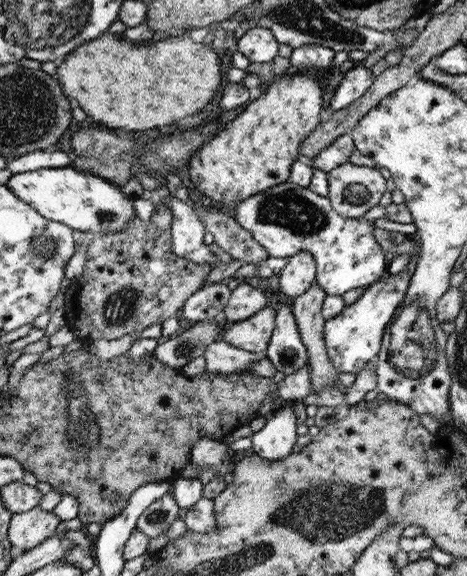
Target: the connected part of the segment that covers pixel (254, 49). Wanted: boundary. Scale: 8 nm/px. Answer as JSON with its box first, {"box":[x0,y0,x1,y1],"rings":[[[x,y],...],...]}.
{"box":[237,27,279,63],"rings":[[[255,27],[238,40],[237,51],[249,59],[250,63],[269,63],[277,57],[279,45],[271,29]]]}

